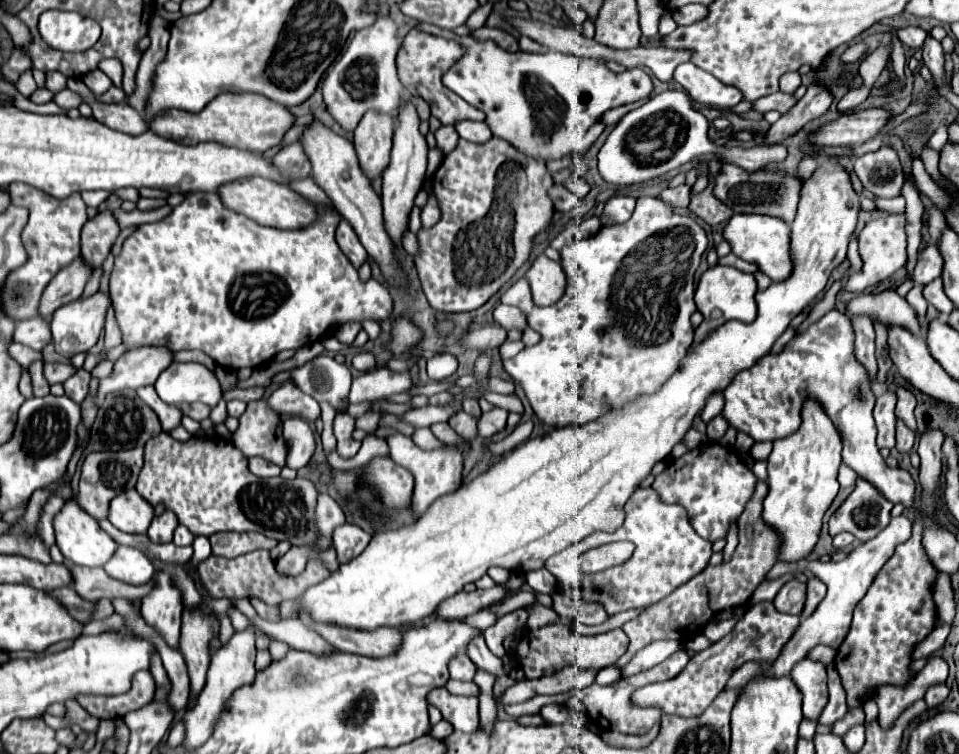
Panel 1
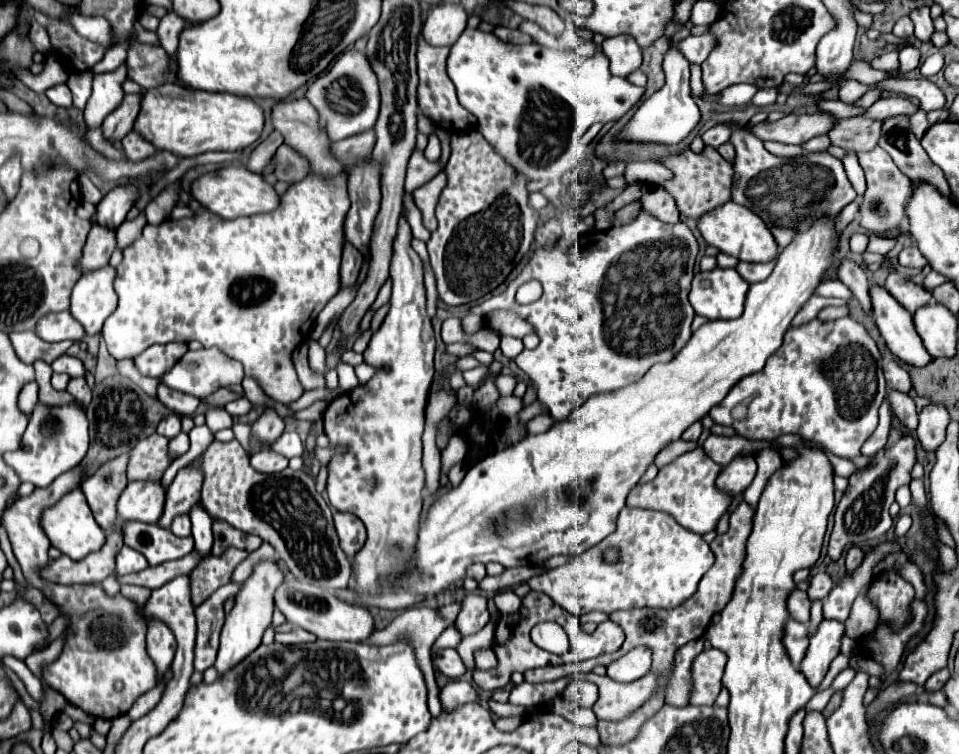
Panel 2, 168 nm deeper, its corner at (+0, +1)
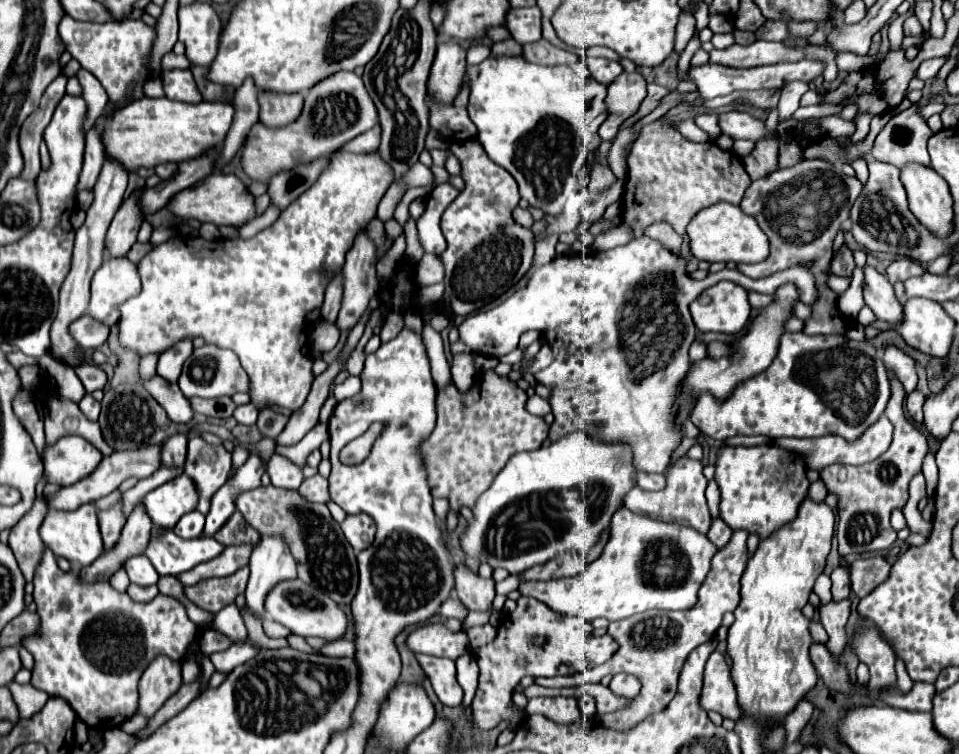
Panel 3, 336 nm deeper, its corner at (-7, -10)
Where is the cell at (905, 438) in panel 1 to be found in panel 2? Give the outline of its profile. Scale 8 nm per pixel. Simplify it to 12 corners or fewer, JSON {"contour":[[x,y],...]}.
{"contour":[[889,391],[887,399],[899,425],[917,429],[913,399],[901,391]]}

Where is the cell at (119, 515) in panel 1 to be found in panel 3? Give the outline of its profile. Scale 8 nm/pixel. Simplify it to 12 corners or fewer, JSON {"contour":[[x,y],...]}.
{"contour":[[180,474],[148,492],[154,526],[174,528],[196,510],[196,484]]}

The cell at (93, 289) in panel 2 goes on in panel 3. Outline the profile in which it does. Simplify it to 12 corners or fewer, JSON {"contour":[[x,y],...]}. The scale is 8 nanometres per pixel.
{"contour":[[106,258],[92,278],[88,314],[112,326],[140,292],[134,262]]}

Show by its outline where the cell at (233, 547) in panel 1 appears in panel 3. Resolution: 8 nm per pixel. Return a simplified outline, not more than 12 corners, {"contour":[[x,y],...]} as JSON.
{"contour":[[234,512],[214,536],[224,546],[258,544],[260,534]]}

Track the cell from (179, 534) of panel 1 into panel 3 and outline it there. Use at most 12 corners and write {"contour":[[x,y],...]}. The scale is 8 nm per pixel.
{"contour":[[188,512],[174,526],[182,538],[198,538],[204,530],[204,514]]}

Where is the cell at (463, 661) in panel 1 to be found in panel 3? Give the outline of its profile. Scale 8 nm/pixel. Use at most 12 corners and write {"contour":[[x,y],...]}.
{"contour":[[414,654],[442,704],[460,706],[454,660]]}

